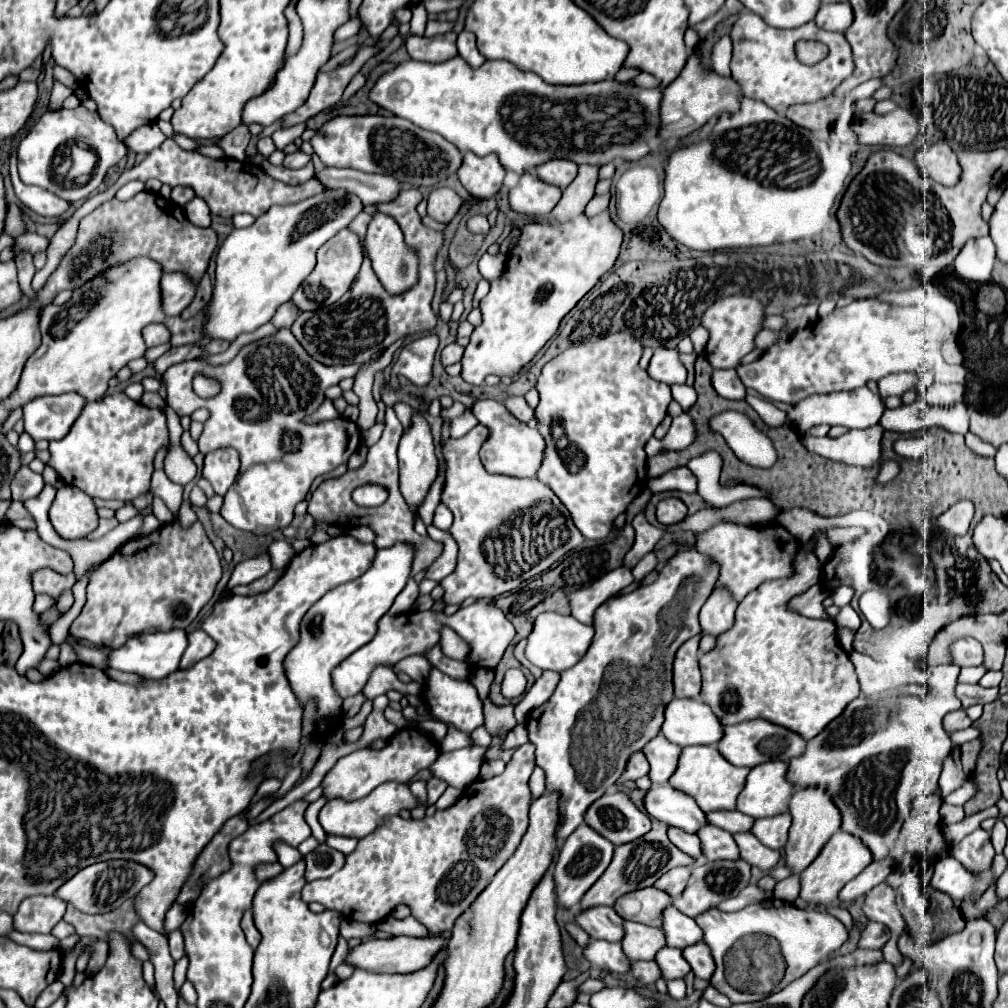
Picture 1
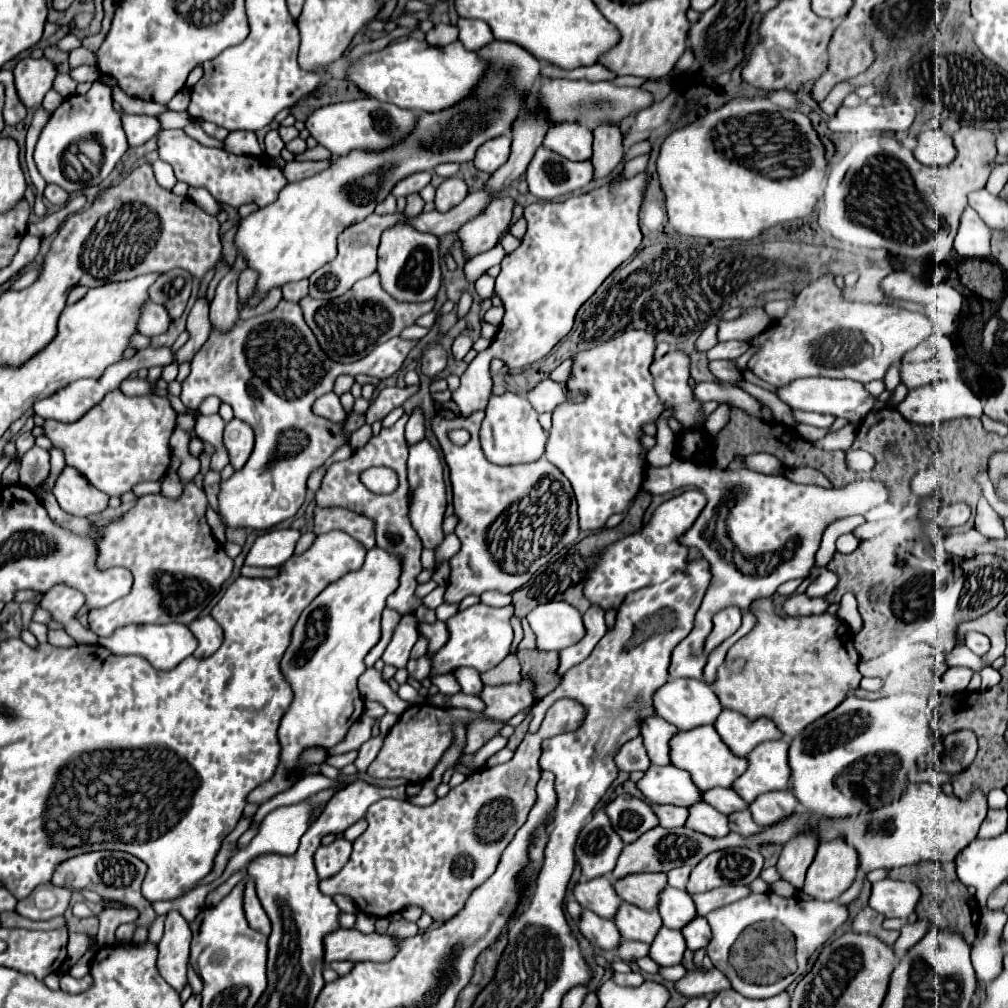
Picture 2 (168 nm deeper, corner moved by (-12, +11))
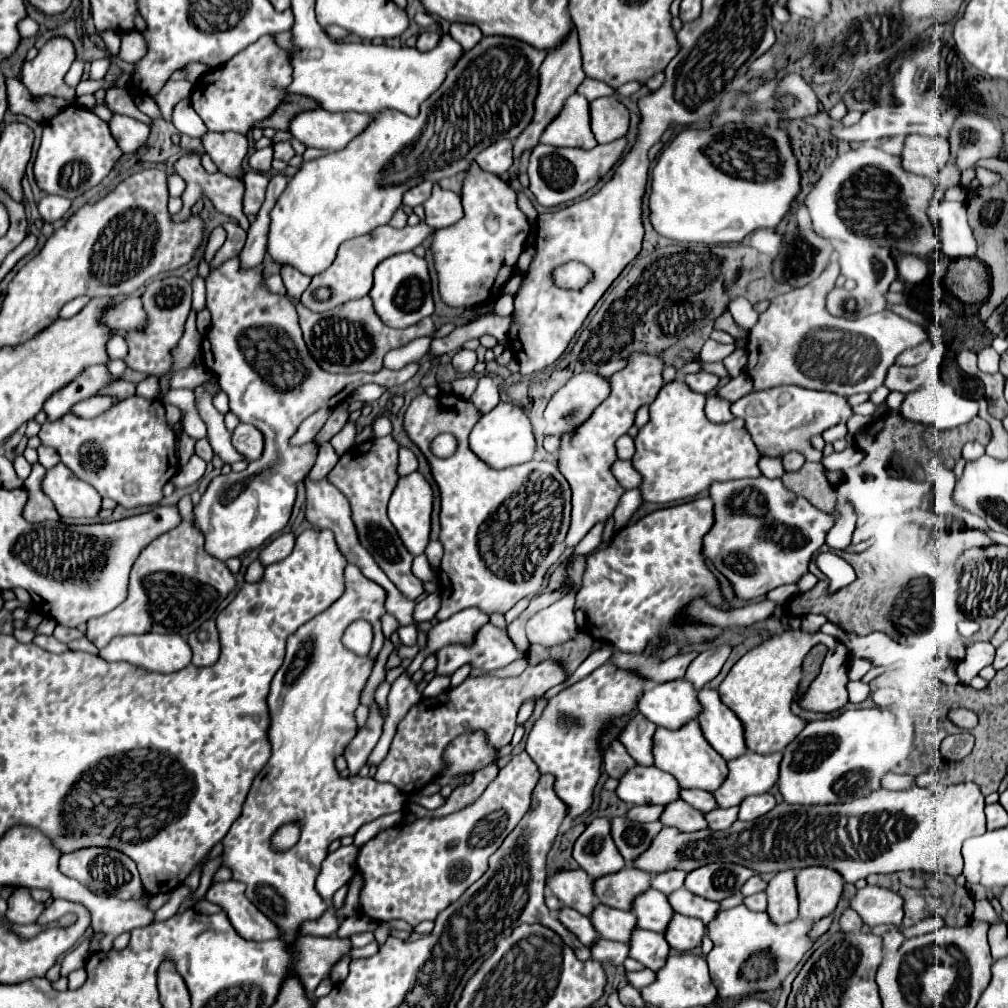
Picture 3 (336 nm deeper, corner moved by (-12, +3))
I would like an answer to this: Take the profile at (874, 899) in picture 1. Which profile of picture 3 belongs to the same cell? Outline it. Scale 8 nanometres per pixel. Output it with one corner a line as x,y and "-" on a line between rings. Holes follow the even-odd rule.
866,885
864,889
856,891
856,897
852,899
852,909
864,919
866,925
898,925
902,923
904,917
904,899
884,887
870,887

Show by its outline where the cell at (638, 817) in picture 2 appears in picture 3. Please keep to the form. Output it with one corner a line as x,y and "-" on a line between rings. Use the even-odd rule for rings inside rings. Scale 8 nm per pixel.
628,817
612,819
612,837
626,863
632,863
640,853
644,853
660,829
662,825
658,821
638,823
638,821
628,821

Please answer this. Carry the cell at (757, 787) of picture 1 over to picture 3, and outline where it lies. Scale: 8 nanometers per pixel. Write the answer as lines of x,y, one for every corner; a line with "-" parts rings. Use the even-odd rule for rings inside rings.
748,751
746,755
728,761
728,779
724,785
714,791
714,797
720,807
734,807
750,795
768,793
780,777
782,753
760,755

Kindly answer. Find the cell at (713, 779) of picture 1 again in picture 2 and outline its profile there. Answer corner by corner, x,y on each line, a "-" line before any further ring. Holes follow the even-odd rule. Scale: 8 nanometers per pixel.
700,725
690,731
678,731
670,739
670,763
678,769
684,769
690,773
694,785
700,791
712,789
712,787
730,787
740,773
748,767
748,761
742,757
736,757
720,739
716,729
712,725

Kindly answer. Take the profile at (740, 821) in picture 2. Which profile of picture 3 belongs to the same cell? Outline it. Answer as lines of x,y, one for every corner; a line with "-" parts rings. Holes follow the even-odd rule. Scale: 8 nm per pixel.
730,807
730,809
714,809
710,813
706,813
706,821
708,827
718,831
718,829
730,829
732,823
738,819
738,807

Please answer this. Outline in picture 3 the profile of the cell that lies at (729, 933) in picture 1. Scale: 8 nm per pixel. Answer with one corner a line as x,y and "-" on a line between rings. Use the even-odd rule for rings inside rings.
746,905
720,911
718,917
706,925
708,937
714,943
714,949
706,955
706,961
718,995
726,999
778,989
804,957
804,953
810,951
816,943
816,939
810,937
814,925
816,921
806,921
804,917
790,921
790,925
776,925
766,915
766,911
756,913
750,911

